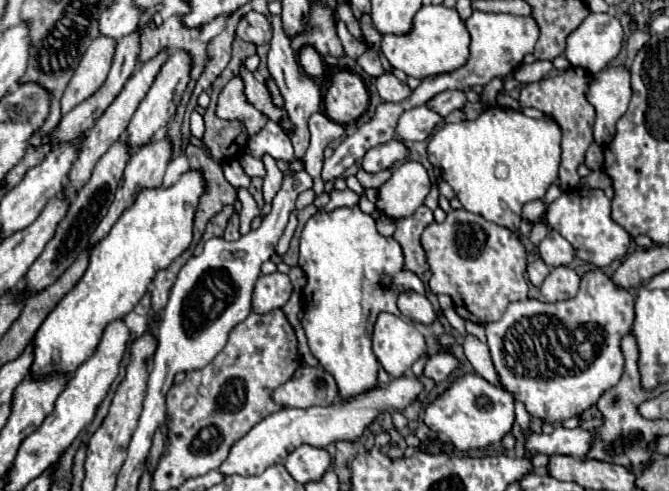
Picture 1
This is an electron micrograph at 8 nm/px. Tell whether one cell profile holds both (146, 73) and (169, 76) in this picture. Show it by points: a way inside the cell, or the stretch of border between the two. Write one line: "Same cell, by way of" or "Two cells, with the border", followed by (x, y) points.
Two cells, with the border (128, 125), (138, 105), (146, 97), (150, 87), (152, 87), (152, 83), (154, 83), (158, 73), (162, 70), (162, 65), (168, 60), (169, 52)

